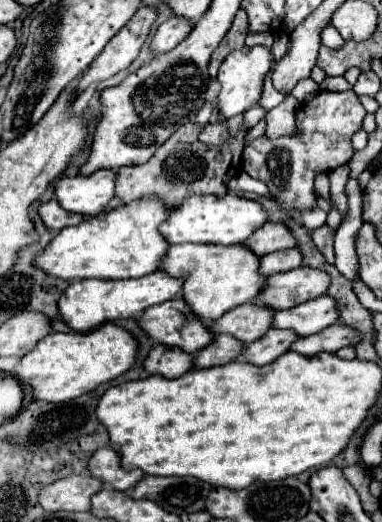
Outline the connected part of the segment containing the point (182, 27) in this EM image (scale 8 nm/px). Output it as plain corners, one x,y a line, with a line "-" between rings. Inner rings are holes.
170,17
168,21
164,21
152,41
150,41
150,53
152,55
162,55
162,53
168,53
170,49
174,49
188,33
190,33
190,27
192,23
184,17

